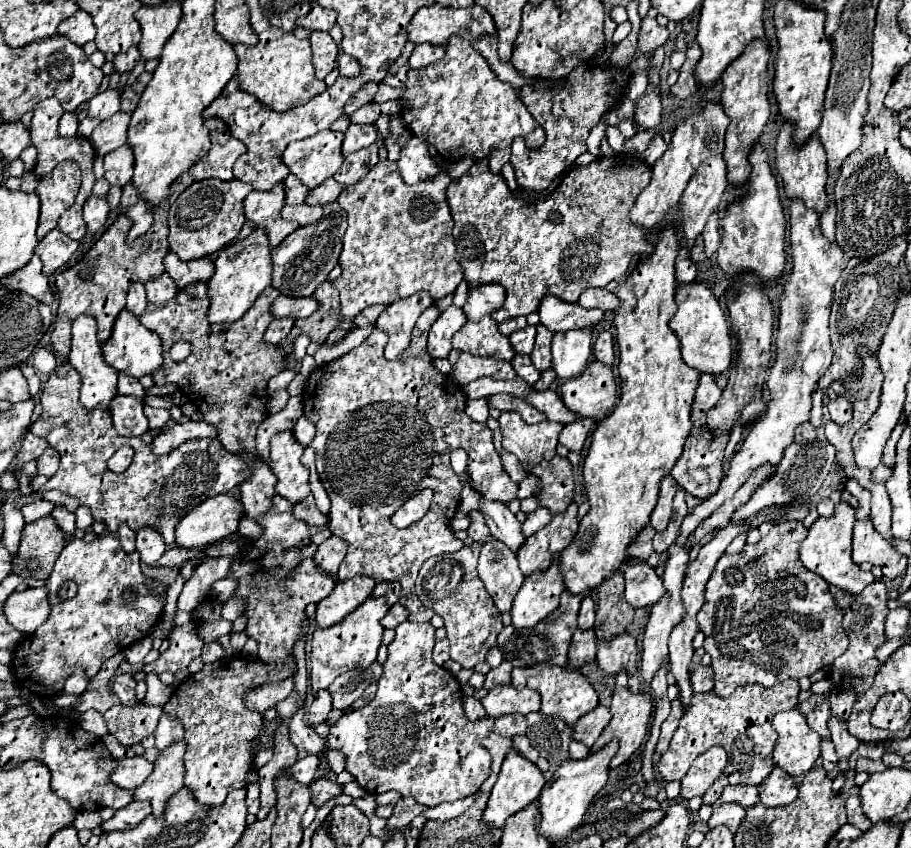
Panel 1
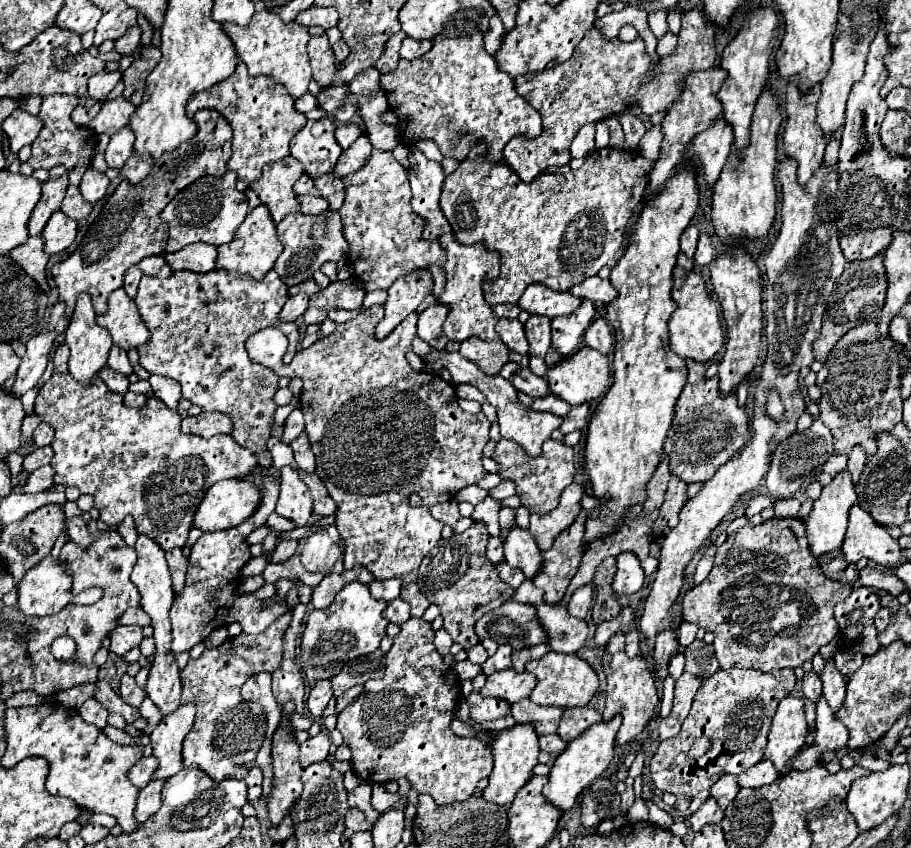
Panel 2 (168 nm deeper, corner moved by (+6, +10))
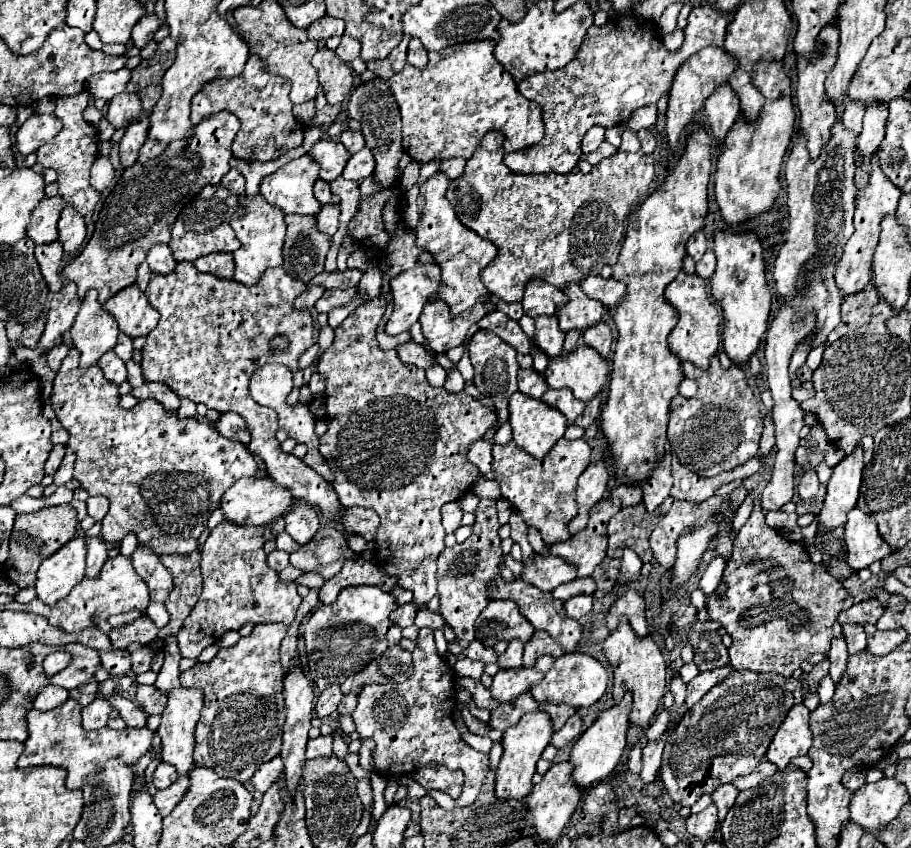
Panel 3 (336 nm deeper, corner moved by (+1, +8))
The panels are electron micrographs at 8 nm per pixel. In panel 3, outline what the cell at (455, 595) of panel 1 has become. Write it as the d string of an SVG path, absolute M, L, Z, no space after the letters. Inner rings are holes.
M481 499L475 511L473 533L455 547L445 547L445 551L437 557L437 595L441 601L439 613L445 617L447 625L455 631L457 639L473 641L475 639L475 621L481 615L481 609L489 603L489 583L493 583L499 573L499 563L503 559L501 539L499 539L499 521L495 499Z

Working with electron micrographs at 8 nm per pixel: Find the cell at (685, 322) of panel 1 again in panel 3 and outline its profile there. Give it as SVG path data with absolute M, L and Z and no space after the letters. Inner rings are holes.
M681 271L673 279L673 283L665 289L665 297L679 311L679 323L675 325L675 329L669 335L669 349L681 361L689 361L701 369L707 369L711 357L719 351L721 319L719 319L719 311L715 309L715 305L707 297L705 279Z

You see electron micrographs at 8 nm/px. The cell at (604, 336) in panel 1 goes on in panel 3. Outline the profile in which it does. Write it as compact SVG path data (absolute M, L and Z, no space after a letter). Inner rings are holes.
M597 323L597 325L589 327L583 333L583 341L585 341L585 345L593 347L601 357L609 357L611 355L613 333L611 333L611 329L609 329L607 323Z

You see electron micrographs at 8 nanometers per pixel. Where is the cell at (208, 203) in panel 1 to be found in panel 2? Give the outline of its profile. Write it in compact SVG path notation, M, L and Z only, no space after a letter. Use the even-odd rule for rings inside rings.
M226 171L222 177L202 177L196 183L188 185L184 191L180 191L180 195L172 199L172 203L168 203L168 207L160 213L160 217L168 223L168 229L170 229L166 253L180 251L182 247L198 241L204 241L216 247L232 241L248 209L248 201L244 193L240 193L234 183L236 183L234 171Z

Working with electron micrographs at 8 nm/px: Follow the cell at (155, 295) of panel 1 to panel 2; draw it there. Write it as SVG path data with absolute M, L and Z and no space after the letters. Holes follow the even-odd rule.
M150 255L150 257L144 257L140 263L138 263L140 271L144 275L156 275L156 277L166 277L168 273L172 273L170 265L166 263L164 255Z

